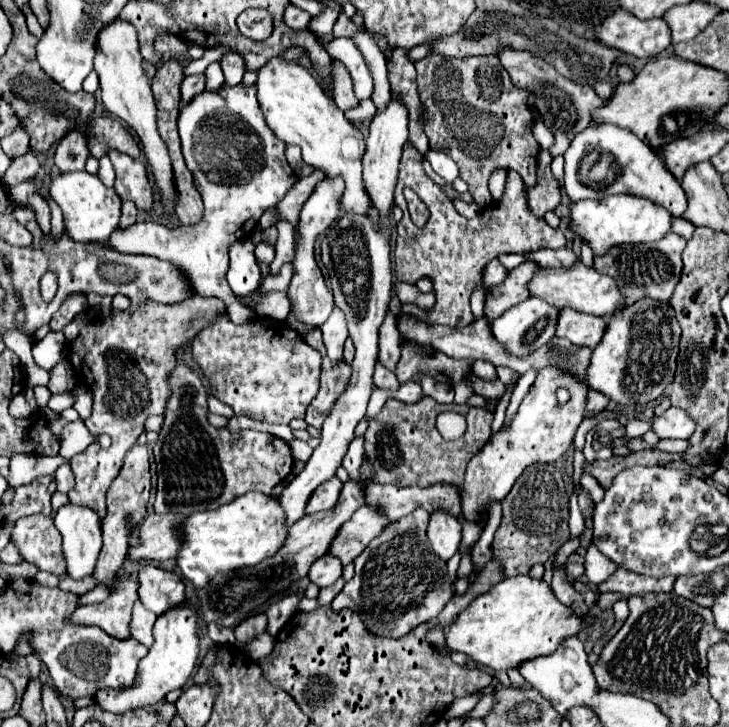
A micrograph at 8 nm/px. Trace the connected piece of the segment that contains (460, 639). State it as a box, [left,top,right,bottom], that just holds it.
[437,576,591,672]

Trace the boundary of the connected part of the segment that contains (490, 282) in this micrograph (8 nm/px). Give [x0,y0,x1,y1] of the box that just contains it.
[483,258,507,288]

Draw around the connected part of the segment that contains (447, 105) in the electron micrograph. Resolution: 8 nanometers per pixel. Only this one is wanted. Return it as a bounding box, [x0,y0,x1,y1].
[415,54,539,206]

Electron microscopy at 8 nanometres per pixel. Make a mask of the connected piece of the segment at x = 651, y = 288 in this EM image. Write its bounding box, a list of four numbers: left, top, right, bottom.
[595,232,685,306]

